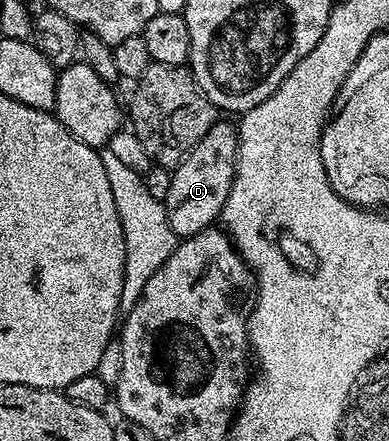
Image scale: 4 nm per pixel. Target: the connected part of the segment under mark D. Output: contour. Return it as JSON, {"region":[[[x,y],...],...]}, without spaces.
{"region":[[[219,119],[195,143],[181,164],[172,170],[171,191],[167,191],[165,210],[171,223],[171,231],[179,239],[195,235],[210,228],[220,218],[221,209],[227,203],[227,195],[233,186],[233,171],[237,167],[237,125],[228,125]]]}

